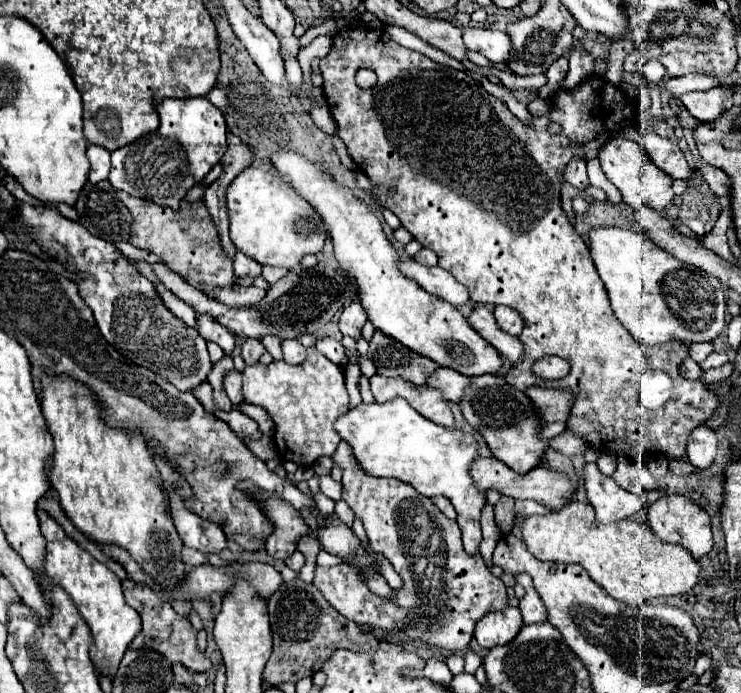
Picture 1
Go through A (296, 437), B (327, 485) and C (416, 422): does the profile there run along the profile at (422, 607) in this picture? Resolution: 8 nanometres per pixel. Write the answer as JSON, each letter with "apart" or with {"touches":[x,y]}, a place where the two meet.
{"A":{"touches":[335,448]},"B":{"touches":[341,489]},"C":{"touches":[381,477]}}

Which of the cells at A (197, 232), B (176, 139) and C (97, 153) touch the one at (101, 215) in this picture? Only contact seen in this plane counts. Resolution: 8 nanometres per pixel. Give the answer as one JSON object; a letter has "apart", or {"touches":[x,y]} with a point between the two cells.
{"A":{"touches":[128,212]},"B":{"touches":[111,184]},"C":{"touches":[97,183]}}

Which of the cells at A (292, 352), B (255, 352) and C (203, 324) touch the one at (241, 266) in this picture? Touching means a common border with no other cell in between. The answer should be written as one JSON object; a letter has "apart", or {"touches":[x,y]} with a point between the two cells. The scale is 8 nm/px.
{"A":"apart","B":"apart","C":"apart"}

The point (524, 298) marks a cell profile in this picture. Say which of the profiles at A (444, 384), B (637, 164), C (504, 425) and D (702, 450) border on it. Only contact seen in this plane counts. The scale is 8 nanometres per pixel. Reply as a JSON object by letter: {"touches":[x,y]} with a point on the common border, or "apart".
{"A":"apart","B":{"touches":[605,144]},"C":{"touches":[512,385]},"D":{"touches":[688,437]}}

